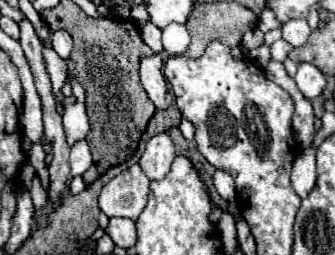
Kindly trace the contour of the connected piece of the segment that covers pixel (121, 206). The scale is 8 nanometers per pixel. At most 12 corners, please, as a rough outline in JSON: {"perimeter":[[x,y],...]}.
{"perimeter":[[133,164],[103,186],[99,208],[109,218],[137,220],[149,178]]}

